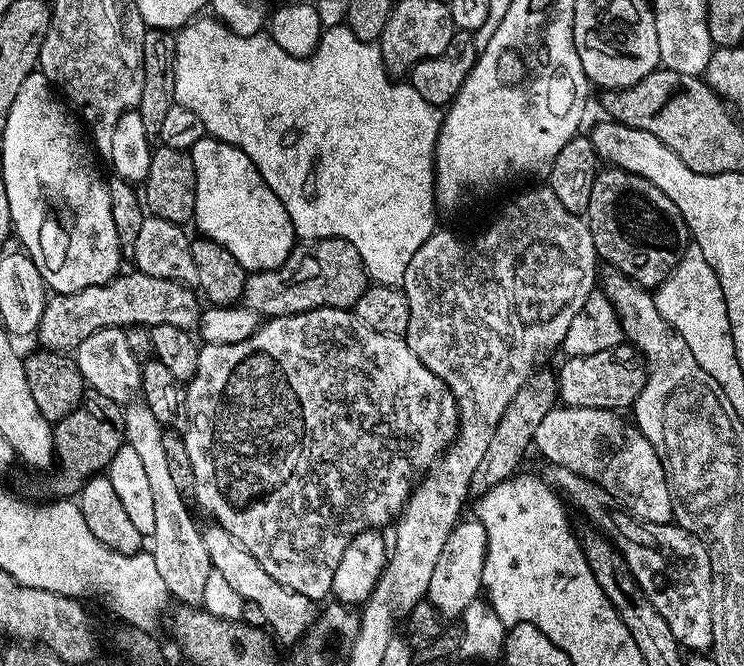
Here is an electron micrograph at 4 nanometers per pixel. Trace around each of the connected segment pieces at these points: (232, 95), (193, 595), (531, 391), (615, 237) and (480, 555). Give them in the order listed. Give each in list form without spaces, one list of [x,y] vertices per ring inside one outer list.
[[[196,18],[184,25],[183,28],[176,32],[176,65],[174,66],[174,94],[176,95],[175,103],[186,106],[186,110],[194,110],[194,114],[198,114],[198,118],[202,118],[202,126],[205,133],[214,138],[218,138],[222,142],[226,142],[235,148],[241,148],[246,154],[246,158],[250,158],[250,162],[254,162],[256,171],[263,180],[266,186],[270,186],[270,190],[274,190],[278,194],[278,198],[286,206],[286,214],[290,214],[290,222],[294,226],[297,237],[301,241],[307,242],[310,240],[325,240],[331,236],[336,236],[339,240],[348,240],[354,246],[354,250],[358,250],[358,254],[364,263],[364,269],[368,272],[369,277],[377,284],[391,284],[393,286],[403,285],[404,275],[406,274],[406,266],[410,266],[410,258],[414,258],[414,253],[417,252],[418,246],[422,246],[422,242],[426,242],[426,238],[430,238],[432,233],[437,231],[436,212],[438,213],[438,205],[436,203],[436,135],[440,133],[440,122],[442,119],[441,109],[436,108],[430,102],[426,102],[426,98],[422,98],[422,94],[418,94],[418,90],[412,88],[411,83],[401,82],[399,79],[389,76],[387,70],[384,69],[384,59],[380,53],[379,43],[369,42],[358,38],[347,26],[340,28],[325,27],[320,34],[320,44],[316,47],[315,52],[311,56],[305,58],[303,56],[291,56],[286,54],[286,50],[282,50],[282,46],[274,43],[271,36],[261,34],[258,36],[239,36],[234,34],[221,24],[215,18]]]
[[[143,402],[127,405],[124,418],[124,439],[127,447],[133,448],[142,461],[150,482],[150,491],[154,498],[154,526],[150,530],[150,551],[162,582],[166,582],[169,597],[184,606],[203,605],[206,591],[206,578],[212,573],[210,554],[206,550],[204,533],[201,525],[196,525],[192,512],[188,509],[189,501],[178,490],[170,475],[166,463],[166,450],[162,446],[162,425],[150,414]]]
[[[534,374],[514,394],[514,402],[506,406],[506,414],[502,414],[502,422],[498,422],[498,430],[494,430],[494,438],[490,438],[490,446],[486,446],[486,458],[474,470],[474,478],[470,478],[469,493],[473,497],[485,496],[498,482],[509,479],[517,471],[516,468],[533,447],[538,425],[551,408],[558,404],[558,380],[555,375],[540,376]]]
[[[615,166],[605,168],[608,169],[605,172],[604,169],[597,171],[594,178],[594,190],[590,190],[590,206],[586,213],[597,257],[603,263],[605,260],[609,269],[620,272],[643,288],[655,290],[672,273],[674,266],[678,266],[682,254],[689,251],[690,237],[686,222],[682,214],[678,214],[678,206],[674,206],[674,202],[670,202],[670,198],[666,198],[658,186],[633,172]]]
[[[479,518],[461,519],[455,530],[446,538],[446,546],[442,546],[442,554],[434,565],[434,574],[430,577],[430,586],[426,599],[438,610],[442,618],[458,618],[481,595],[482,566],[486,562],[486,530]]]

